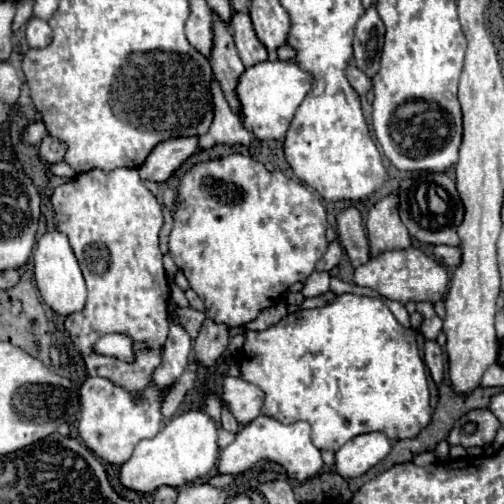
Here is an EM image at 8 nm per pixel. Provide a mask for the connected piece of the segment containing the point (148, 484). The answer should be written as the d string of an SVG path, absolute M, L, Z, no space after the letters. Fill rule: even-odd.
M186 410L178 416L172 416L170 422L150 440L142 440L136 448L134 454L130 456L130 460L122 466L120 470L120 482L136 492L154 492L156 488L160 488L162 484L172 484L174 488L178 486L186 486L192 484L198 478L206 478L212 468L218 462L218 424L204 412L204 410Z

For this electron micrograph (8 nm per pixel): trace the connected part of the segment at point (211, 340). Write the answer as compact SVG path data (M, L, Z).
M206 318L206 322L202 324L202 330L192 346L192 354L194 354L192 360L204 368L216 364L216 360L222 358L226 352L228 338L230 338L230 334L224 324L216 324L210 318Z

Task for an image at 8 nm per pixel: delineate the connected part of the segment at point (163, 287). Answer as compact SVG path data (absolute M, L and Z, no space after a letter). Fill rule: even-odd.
M136 168L112 172L88 170L64 182L52 192L56 230L66 234L80 262L88 286L88 302L82 312L66 318L74 348L80 352L88 376L104 376L140 396L150 384L150 374L162 360L162 346L168 338L170 288L158 248L162 208L144 186ZM104 334L128 334L136 340L136 362L124 364L116 358L94 354L94 342Z

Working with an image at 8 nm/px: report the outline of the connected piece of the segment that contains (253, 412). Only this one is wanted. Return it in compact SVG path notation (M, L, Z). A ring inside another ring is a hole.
M228 376L224 380L222 402L226 402L232 414L236 416L236 420L242 426L246 426L260 414L264 404L264 392L260 392L260 388L256 388L254 384L248 384L242 378Z

